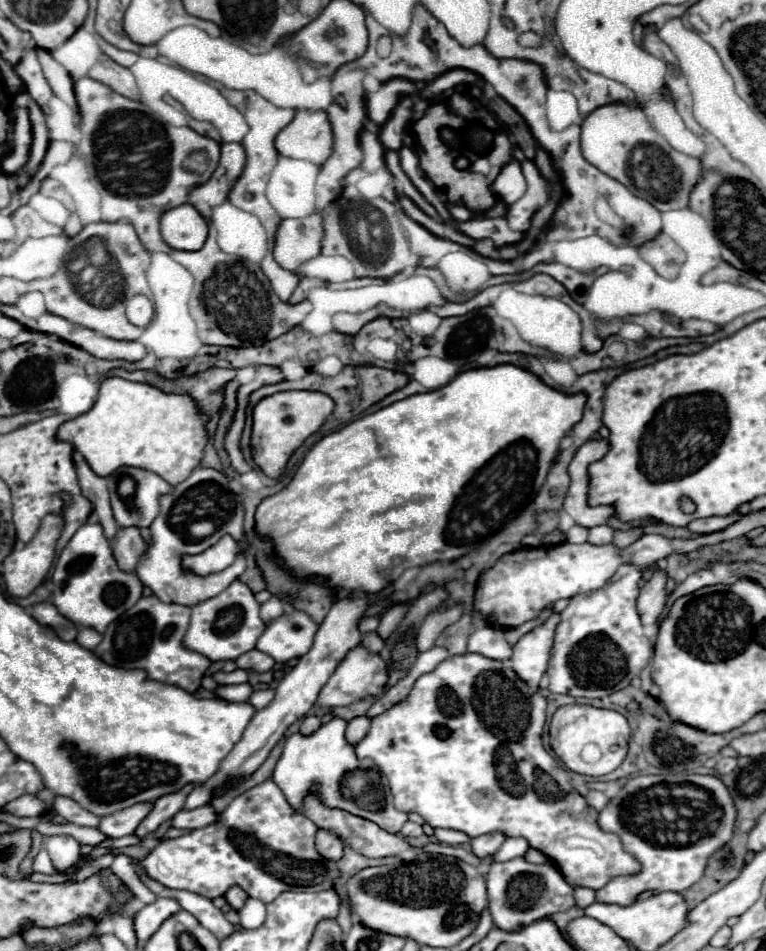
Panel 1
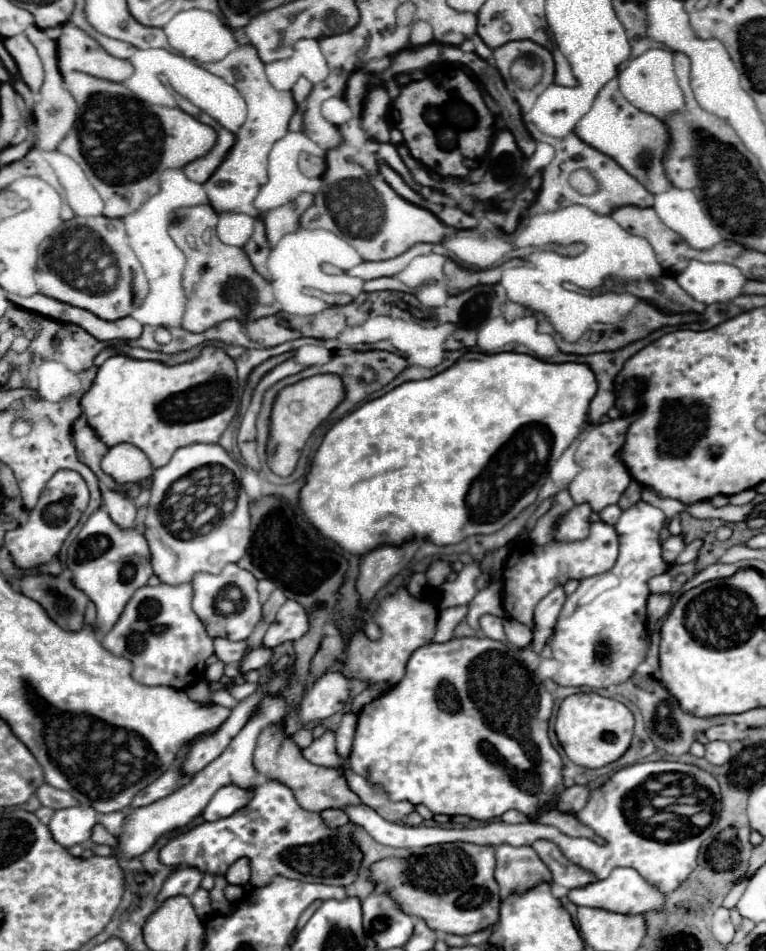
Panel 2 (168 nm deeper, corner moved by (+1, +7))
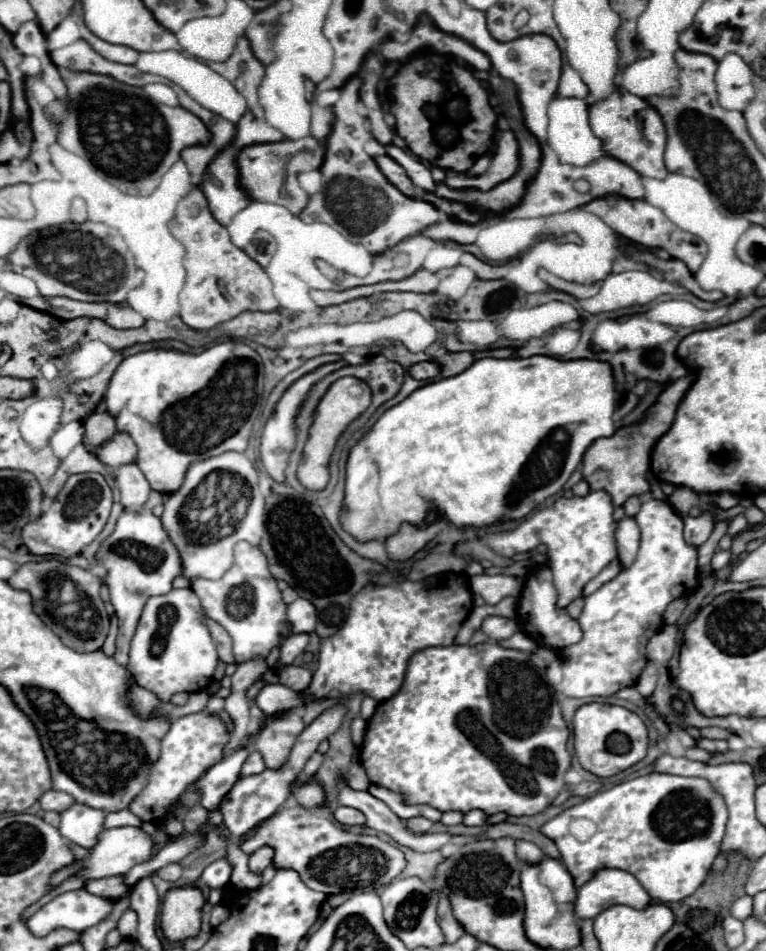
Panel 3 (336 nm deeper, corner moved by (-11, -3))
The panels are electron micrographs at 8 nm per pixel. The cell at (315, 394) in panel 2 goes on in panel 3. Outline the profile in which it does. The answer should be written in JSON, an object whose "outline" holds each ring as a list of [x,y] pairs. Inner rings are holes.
{"outline":[[[342,377],[338,381],[334,381],[328,391],[324,393],[324,397],[320,399],[316,413],[314,413],[314,421],[312,427],[308,431],[308,441],[304,445],[302,451],[302,463],[298,465],[296,477],[298,481],[312,491],[320,491],[326,487],[328,483],[328,461],[332,455],[332,449],[336,445],[336,439],[340,437],[340,433],[346,429],[346,425],[350,421],[354,421],[362,411],[366,411],[366,407],[370,405],[370,387],[366,387],[366,383],[362,383],[356,377]]]}

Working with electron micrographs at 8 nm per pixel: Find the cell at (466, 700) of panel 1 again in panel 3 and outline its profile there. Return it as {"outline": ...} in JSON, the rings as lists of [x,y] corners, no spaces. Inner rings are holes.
{"outline":[[[488,641],[482,645],[450,645],[450,647],[428,647],[412,655],[406,671],[406,683],[402,691],[388,699],[386,703],[378,703],[376,713],[368,719],[366,737],[360,751],[360,763],[368,773],[368,779],[374,785],[382,785],[394,793],[400,793],[406,805],[430,805],[438,811],[458,811],[466,815],[472,809],[480,809],[486,815],[506,813],[508,817],[522,817],[522,815],[536,815],[542,813],[562,791],[564,787],[564,773],[570,769],[570,753],[566,751],[568,741],[568,727],[562,717],[560,705],[552,693],[552,689],[544,683],[538,671],[530,665],[528,653],[502,649],[500,645]]]}

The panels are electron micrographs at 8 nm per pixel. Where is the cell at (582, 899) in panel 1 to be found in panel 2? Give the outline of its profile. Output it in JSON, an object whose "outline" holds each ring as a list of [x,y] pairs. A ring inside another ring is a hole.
{"outline":[[[542,839],[536,841],[534,851],[542,859],[542,863],[550,869],[554,883],[558,883],[558,885],[562,885],[566,889],[584,887],[584,885],[596,881],[596,877],[592,873],[588,873],[588,871],[580,869],[578,865],[570,863],[552,841],[542,841]]]}

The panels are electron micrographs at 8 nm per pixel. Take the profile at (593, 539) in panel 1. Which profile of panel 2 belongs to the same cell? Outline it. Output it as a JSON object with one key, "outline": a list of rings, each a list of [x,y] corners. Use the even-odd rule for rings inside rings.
{"outline":[[[608,505],[606,509],[600,511],[600,519],[602,519],[604,523],[612,523],[612,525],[614,525],[614,523],[618,521],[620,513],[622,513],[622,509],[620,509],[618,505]]]}

